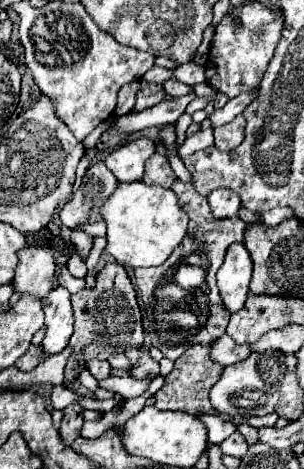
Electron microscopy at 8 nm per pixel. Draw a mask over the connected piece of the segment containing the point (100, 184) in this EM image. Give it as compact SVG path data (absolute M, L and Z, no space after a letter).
M104 162L90 166L82 178L80 188L60 208L62 224L66 228L76 226L76 208L92 206L92 210L94 210L98 204L102 204L116 190L116 186L118 186L118 180L114 178L114 174L110 174L110 170L106 170Z

